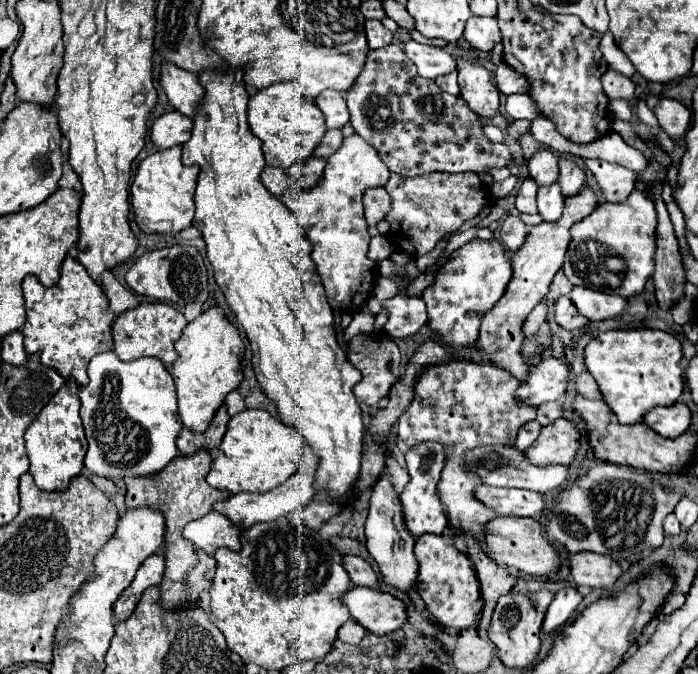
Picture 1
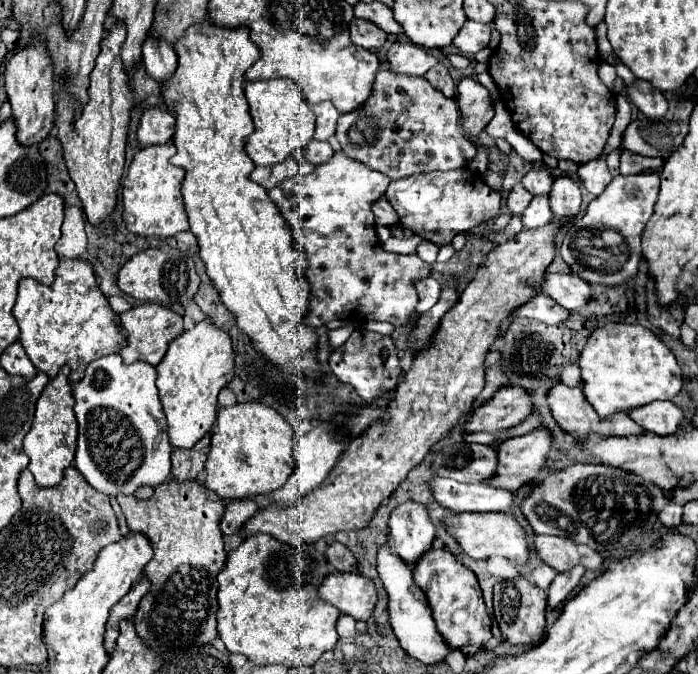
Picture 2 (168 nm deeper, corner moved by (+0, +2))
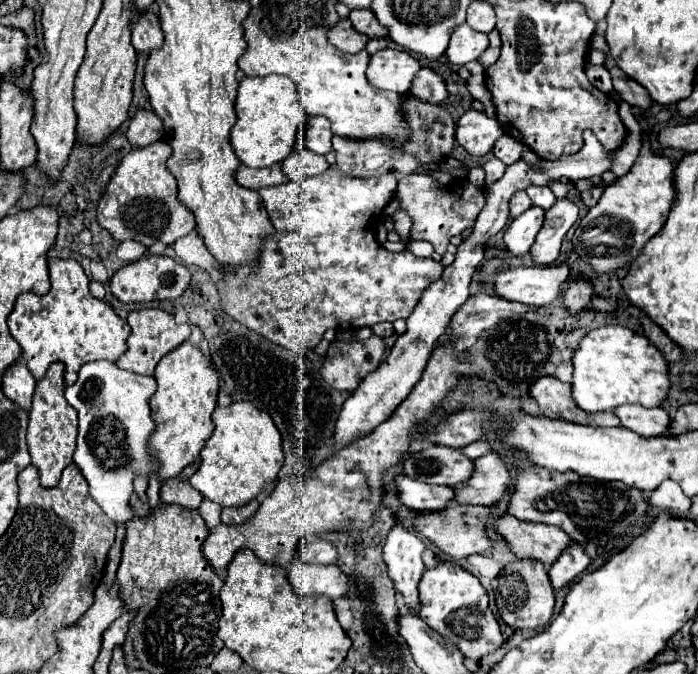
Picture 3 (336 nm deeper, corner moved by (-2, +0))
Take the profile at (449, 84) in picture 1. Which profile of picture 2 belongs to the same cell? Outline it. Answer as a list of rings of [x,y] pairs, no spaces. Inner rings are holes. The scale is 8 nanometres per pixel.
[[[440,62],[440,64],[436,64],[432,70],[428,70],[428,82],[432,82],[432,86],[436,86],[436,90],[440,90],[444,96],[448,96],[448,98],[452,98],[454,96],[454,80],[450,78],[450,72],[448,72],[448,68]]]

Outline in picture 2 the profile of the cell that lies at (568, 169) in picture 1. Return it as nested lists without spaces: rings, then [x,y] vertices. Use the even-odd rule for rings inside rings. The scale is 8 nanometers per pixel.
[[[558,176],[550,192],[554,218],[576,216],[580,212],[580,186],[570,176]]]

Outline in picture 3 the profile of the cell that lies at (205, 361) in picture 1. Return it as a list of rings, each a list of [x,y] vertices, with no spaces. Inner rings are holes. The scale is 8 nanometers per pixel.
[[[184,342],[168,356],[164,356],[156,366],[154,378],[158,382],[158,390],[150,398],[150,410],[156,428],[148,440],[148,446],[150,454],[158,460],[156,476],[160,480],[168,480],[176,478],[188,464],[198,460],[200,450],[212,434],[212,412],[216,408],[220,378],[204,354],[190,342]]]

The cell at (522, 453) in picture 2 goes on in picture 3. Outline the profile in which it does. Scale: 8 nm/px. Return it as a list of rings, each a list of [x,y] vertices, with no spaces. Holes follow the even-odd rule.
[[[488,452],[474,460],[474,472],[468,480],[452,486],[454,500],[458,504],[492,506],[504,496],[508,484],[510,474],[506,470],[506,464],[496,452]]]

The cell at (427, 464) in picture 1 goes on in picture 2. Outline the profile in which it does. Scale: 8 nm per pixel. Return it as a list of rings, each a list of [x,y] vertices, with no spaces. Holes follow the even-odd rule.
[[[408,500],[396,506],[390,514],[388,526],[392,550],[406,562],[416,562],[426,550],[432,548],[436,528],[424,504]]]

